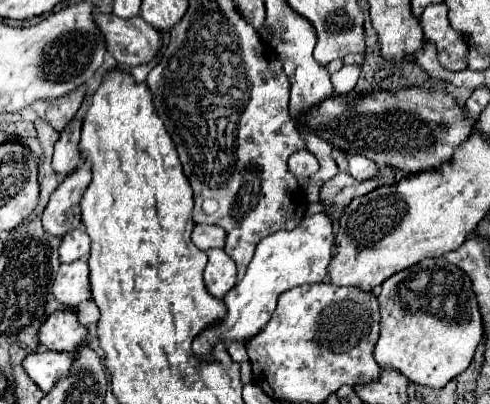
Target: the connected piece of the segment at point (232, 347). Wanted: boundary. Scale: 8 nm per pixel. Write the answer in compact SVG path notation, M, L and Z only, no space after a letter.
M229 343L229 345L227 345L227 353L229 353L231 359L237 361L237 363L247 361L247 349L245 349L245 343Z

